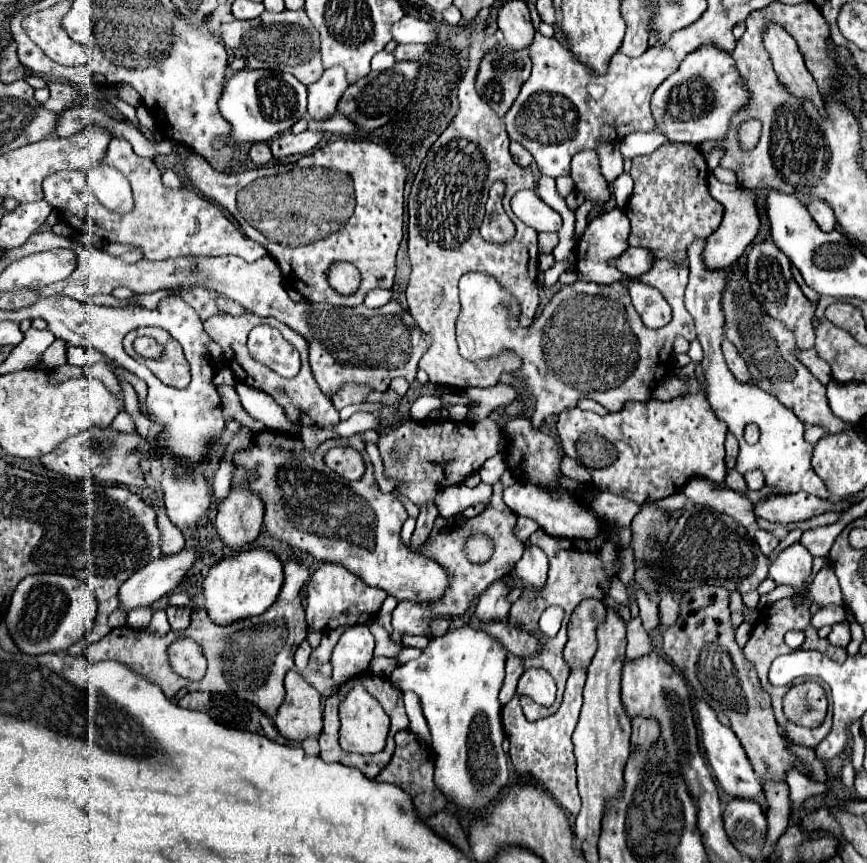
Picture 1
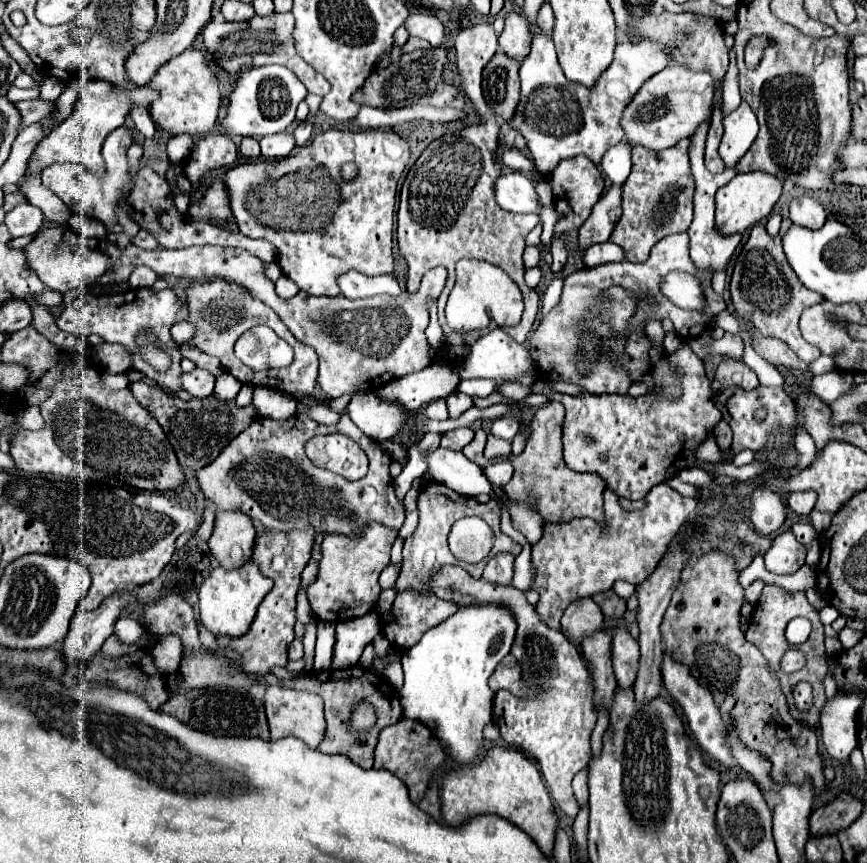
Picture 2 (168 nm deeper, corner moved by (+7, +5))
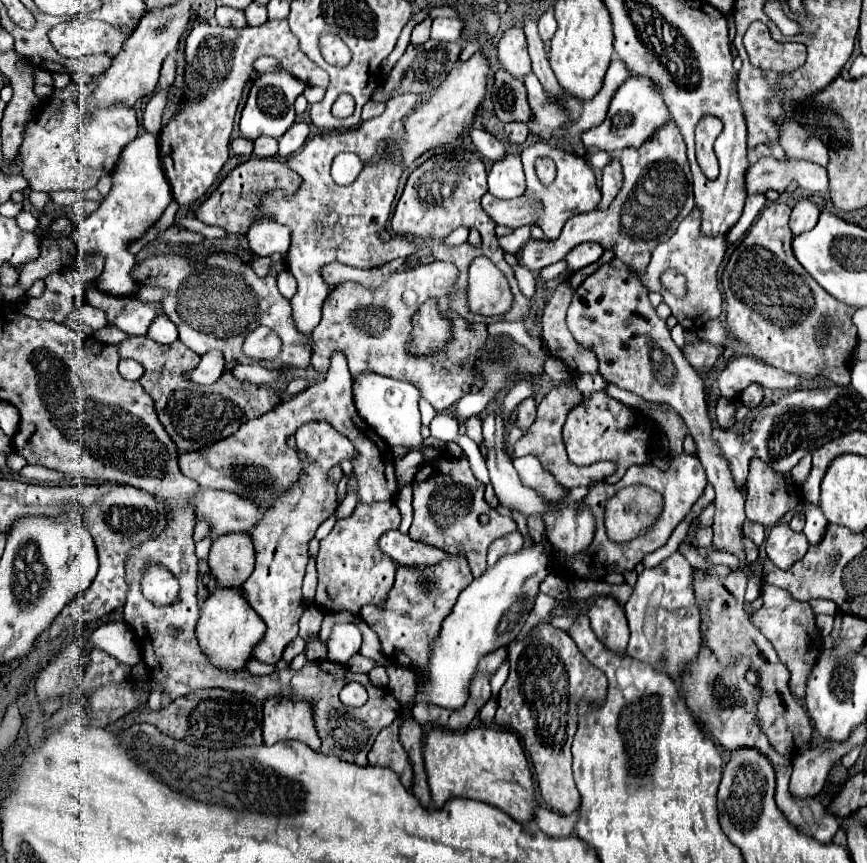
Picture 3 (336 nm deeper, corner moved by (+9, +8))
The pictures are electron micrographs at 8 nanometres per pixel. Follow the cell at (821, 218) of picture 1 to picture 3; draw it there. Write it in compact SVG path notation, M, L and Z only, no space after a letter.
M808 198L798 200L798 204L792 208L792 216L790 216L790 230L794 236L812 230L818 222L820 210L816 204L812 204Z

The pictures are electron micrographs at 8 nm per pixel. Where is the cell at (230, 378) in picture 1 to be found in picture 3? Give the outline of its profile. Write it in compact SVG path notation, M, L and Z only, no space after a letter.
M160 314L160 316L152 322L152 326L150 326L150 330L148 330L148 336L150 336L152 340L156 340L158 344L172 344L172 342L178 338L178 330L176 330L176 326L174 326L164 314Z

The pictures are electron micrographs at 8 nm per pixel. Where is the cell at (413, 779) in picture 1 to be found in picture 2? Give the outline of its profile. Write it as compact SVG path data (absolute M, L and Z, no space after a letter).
M402 717L396 725L384 727L380 731L378 737L378 745L376 745L376 757L374 757L374 767L376 769L386 769L390 773L394 773L398 779L402 779L410 791L410 799L412 803L418 803L426 789L428 789L428 781L432 777L432 771L436 767L440 767L440 763L444 763L444 753L442 747L436 739L436 735L422 725L420 721L414 719L406 719Z

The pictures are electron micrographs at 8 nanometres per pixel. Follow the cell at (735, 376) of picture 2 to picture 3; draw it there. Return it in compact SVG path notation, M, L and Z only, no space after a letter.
M754 382L754 386L748 386L744 392L742 392L742 402L748 406L748 408L756 408L760 402L762 402L764 394L762 394L762 386L758 386Z

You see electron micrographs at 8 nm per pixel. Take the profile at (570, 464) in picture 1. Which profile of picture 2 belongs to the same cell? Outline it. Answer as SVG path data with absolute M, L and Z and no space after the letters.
M550 401L536 411L530 423L530 439L526 449L520 455L508 457L514 465L514 477L504 489L508 495L512 495L512 499L528 499L538 505L546 523L568 521L572 517L592 517L596 523L606 523L602 507L606 483L598 473L576 473L568 469L562 459L562 421L564 407L558 401Z

